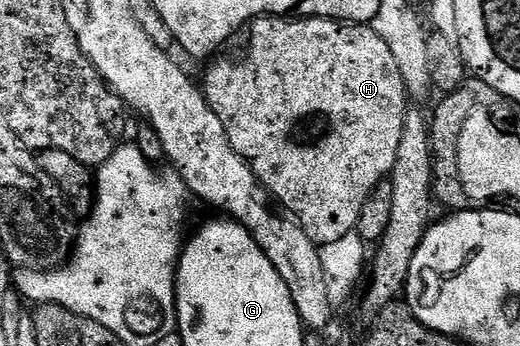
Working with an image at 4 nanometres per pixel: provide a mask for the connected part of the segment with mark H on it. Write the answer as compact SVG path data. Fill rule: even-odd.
M267 16L253 19L248 27L249 34L250 43L247 44L242 58L219 57L207 65L211 66L206 70L206 86L204 82L206 102L212 108L212 112L216 112L220 124L224 124L224 132L232 148L236 148L238 155L250 165L252 172L271 199L279 207L287 206L291 210L289 213L293 221L297 222L307 236L318 243L319 247L327 246L332 244L332 240L340 240L340 236L355 233L360 212L366 201L370 199L370 193L380 183L389 179L392 168L396 164L396 151L400 148L400 136L404 132L404 120L408 109L408 95L404 80L400 76L400 68L396 68L392 48L388 48L388 44L384 44L382 37L366 24L338 22L334 18Z

